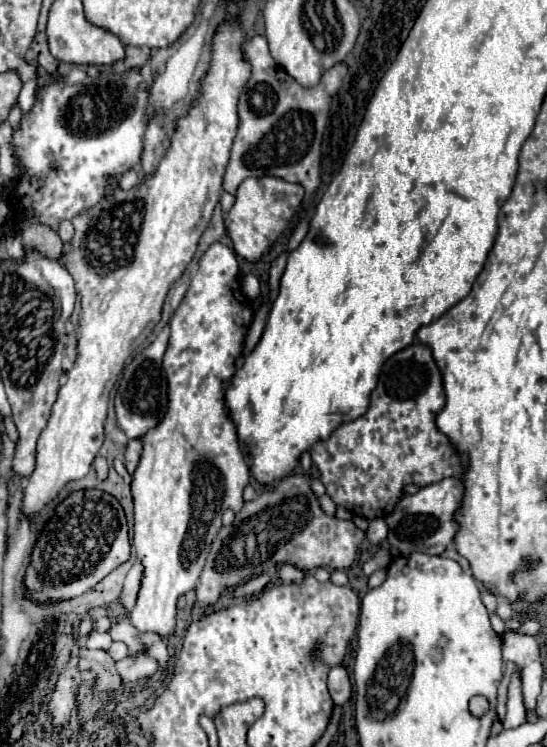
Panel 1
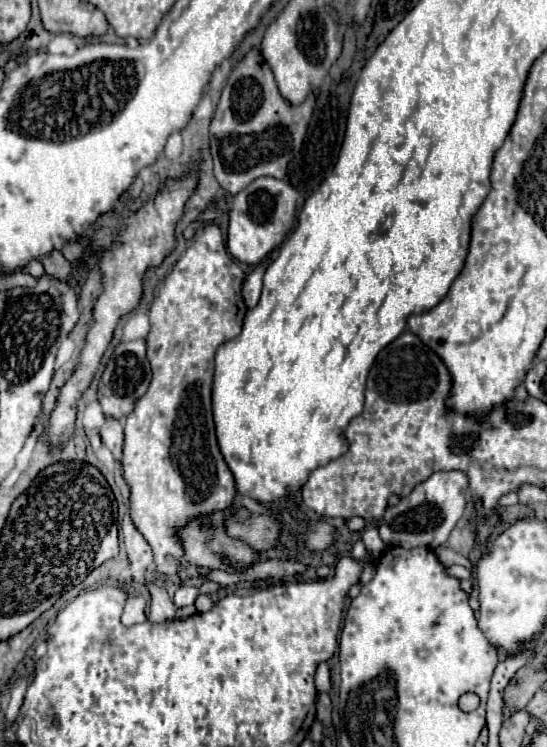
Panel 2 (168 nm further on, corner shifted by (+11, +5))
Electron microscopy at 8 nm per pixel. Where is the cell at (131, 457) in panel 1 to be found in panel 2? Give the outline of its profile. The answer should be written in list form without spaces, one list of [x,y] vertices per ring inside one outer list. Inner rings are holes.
[[[106,418],[102,430],[100,430],[102,442],[104,446],[114,454],[116,460],[122,460],[122,446],[124,446],[124,428],[120,424],[120,420],[114,418]]]

